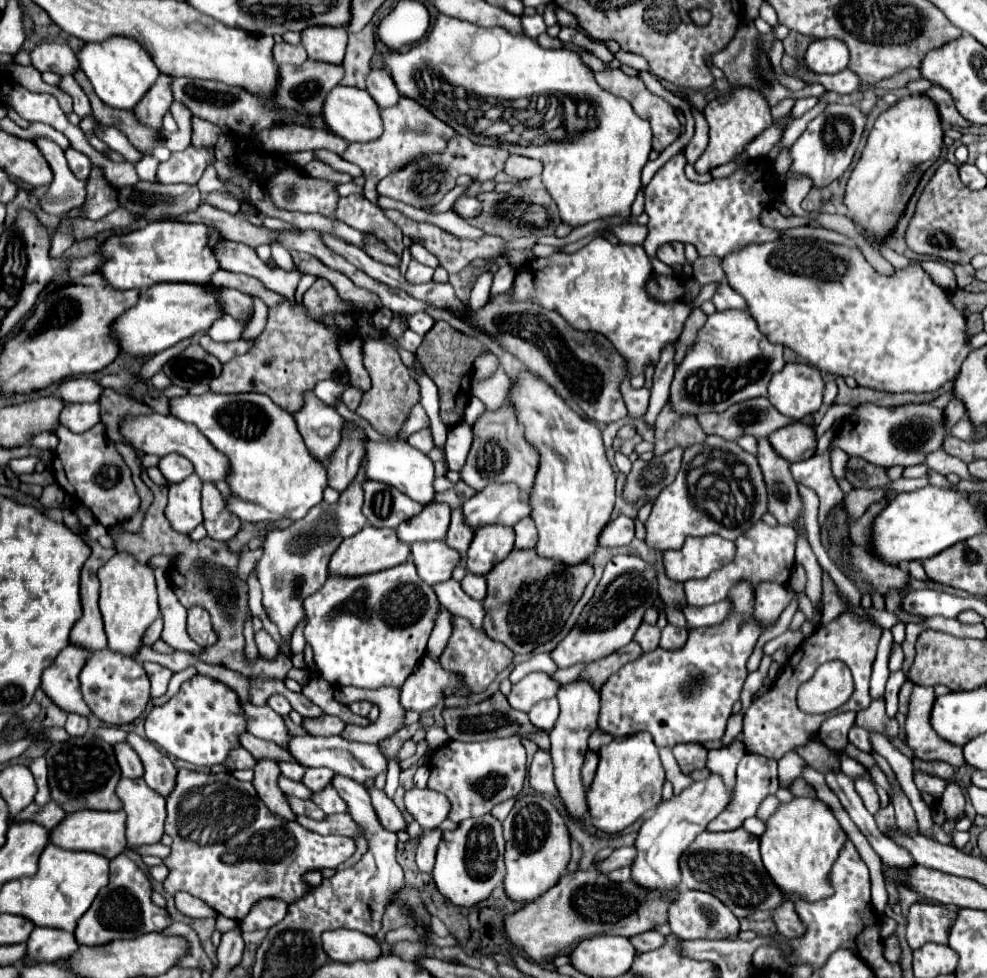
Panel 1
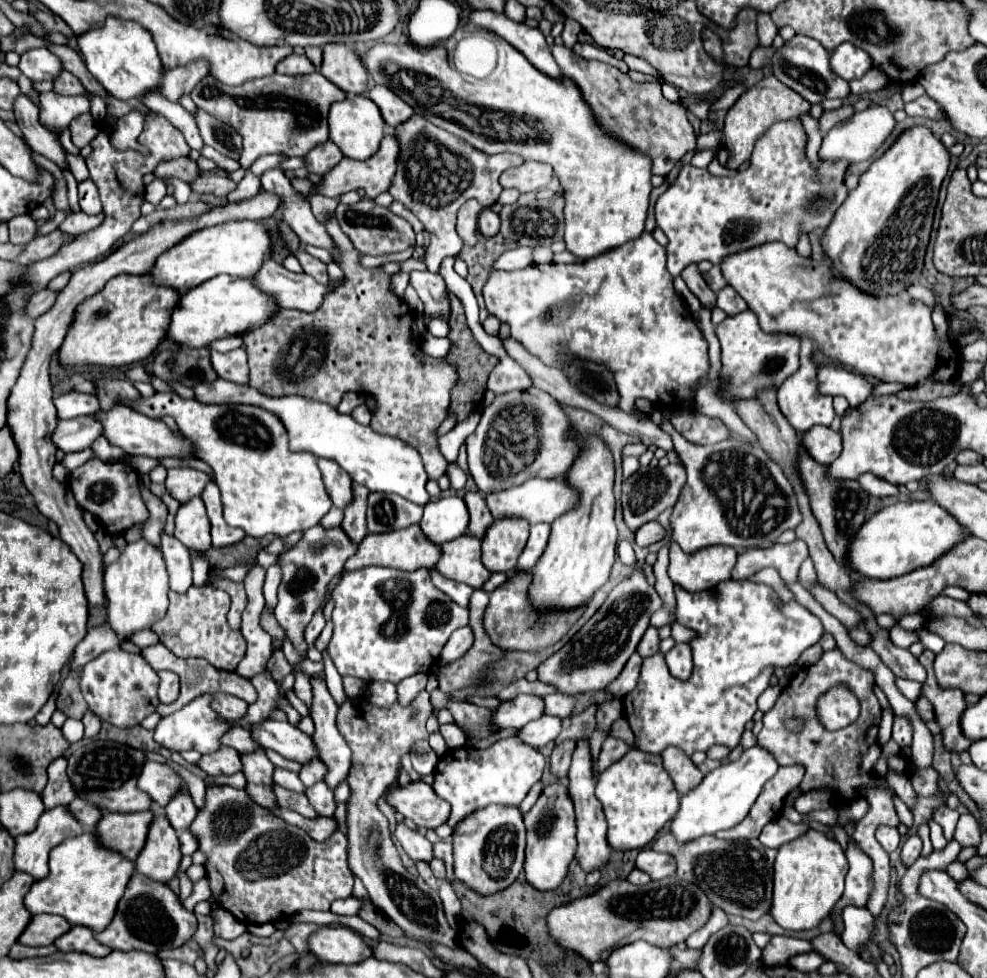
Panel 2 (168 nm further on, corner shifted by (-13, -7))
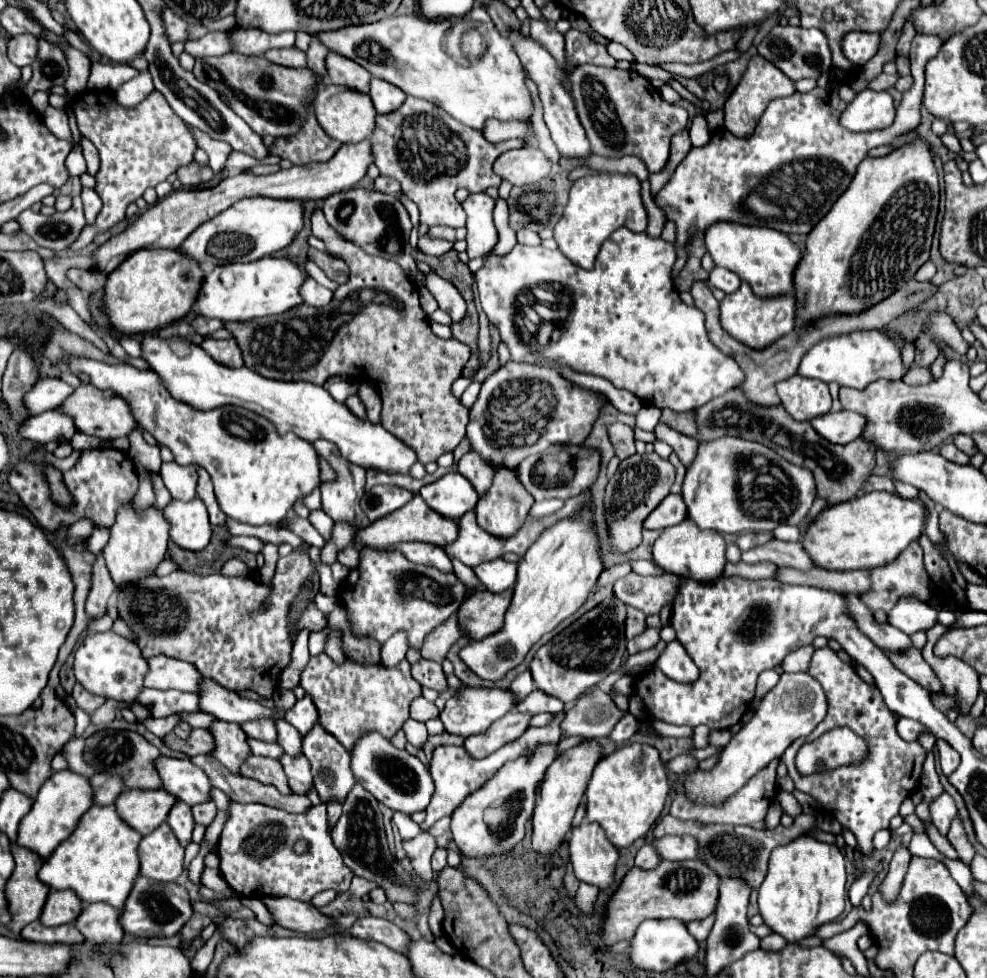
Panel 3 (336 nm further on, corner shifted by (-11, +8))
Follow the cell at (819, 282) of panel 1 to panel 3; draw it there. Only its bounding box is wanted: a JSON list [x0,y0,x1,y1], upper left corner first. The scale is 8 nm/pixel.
[704,224,802,296]

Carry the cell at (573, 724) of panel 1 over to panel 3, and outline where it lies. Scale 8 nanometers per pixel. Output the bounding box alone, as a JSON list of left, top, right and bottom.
[568,822,618,888]

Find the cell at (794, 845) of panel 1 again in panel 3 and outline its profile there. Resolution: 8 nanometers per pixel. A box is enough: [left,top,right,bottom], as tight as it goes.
[758,836,846,944]

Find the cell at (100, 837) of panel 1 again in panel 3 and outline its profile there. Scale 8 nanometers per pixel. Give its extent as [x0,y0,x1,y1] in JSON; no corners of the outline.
[116,788,176,836]

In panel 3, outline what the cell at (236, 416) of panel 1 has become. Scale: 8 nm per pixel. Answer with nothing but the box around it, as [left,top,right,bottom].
[66,356,320,526]

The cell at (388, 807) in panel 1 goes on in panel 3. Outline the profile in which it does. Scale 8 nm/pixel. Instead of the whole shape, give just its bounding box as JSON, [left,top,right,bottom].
[402,832,436,878]

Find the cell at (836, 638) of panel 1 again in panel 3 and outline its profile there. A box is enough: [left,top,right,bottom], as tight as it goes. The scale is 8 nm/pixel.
[782,646,926,856]

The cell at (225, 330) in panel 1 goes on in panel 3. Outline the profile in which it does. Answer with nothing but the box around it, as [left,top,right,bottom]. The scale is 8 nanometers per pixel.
[192,316,224,336]

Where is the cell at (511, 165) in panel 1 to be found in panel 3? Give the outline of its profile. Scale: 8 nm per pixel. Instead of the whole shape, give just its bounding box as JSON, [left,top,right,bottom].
[494,146,552,186]

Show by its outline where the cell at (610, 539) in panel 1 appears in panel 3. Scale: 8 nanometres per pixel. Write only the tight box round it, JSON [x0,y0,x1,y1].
[644,494,686,530]

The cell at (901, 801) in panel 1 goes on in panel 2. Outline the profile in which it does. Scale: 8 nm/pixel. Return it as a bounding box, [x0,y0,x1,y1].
[900,835,922,869]

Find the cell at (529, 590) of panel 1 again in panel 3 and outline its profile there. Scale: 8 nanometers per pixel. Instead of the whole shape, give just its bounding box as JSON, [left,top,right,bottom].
[458,590,512,640]

